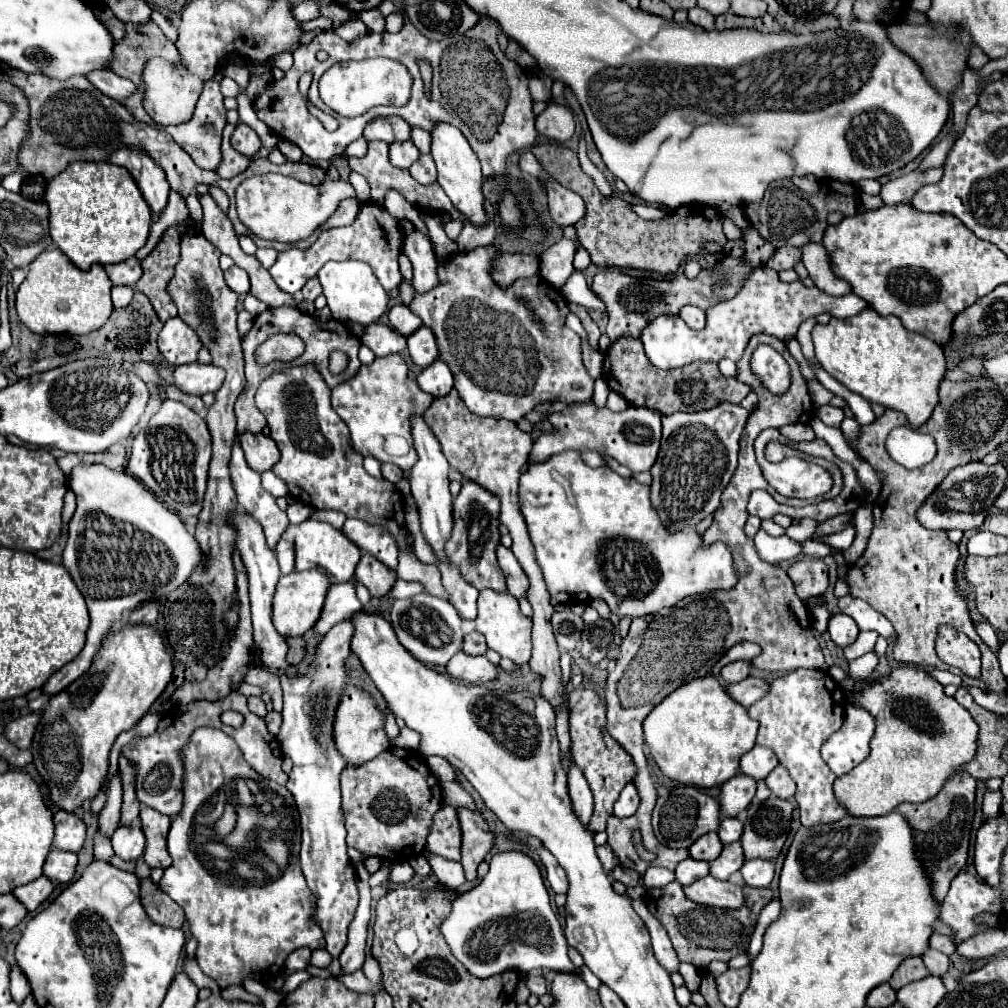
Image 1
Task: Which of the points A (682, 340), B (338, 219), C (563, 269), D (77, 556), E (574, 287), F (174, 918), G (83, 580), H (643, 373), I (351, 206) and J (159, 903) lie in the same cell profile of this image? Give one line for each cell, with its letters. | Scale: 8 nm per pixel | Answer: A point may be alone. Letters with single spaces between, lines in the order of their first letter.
A
B I
C
D G
E
F J
H

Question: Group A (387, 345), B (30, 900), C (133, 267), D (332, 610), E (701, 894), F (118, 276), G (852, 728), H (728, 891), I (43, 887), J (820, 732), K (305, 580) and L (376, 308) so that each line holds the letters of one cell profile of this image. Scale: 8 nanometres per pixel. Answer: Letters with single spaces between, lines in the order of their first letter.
A
B I
C F
D
E H
G
J
K
L

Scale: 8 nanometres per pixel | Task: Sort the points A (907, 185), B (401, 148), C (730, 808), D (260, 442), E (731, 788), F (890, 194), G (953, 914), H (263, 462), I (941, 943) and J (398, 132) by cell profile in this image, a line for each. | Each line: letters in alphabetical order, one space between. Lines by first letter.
A F
B
C E
D H
G
I
J

